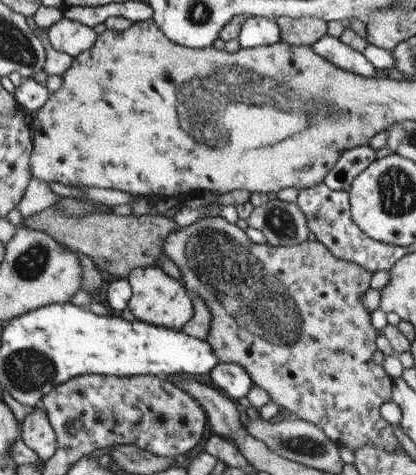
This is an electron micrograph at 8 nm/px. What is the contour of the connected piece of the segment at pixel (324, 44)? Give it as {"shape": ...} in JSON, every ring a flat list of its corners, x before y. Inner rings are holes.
{"shape":[[329,35,323,36,321,40,317,40,315,44,311,45,311,48,319,56,343,70,354,72,364,77,377,78,377,68,367,61,365,55,346,46,339,41,339,38]]}

